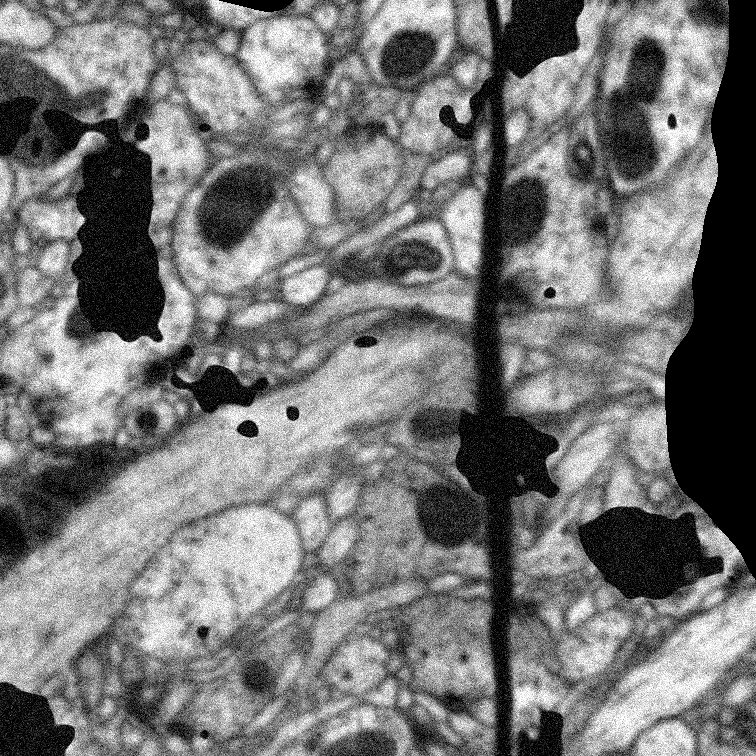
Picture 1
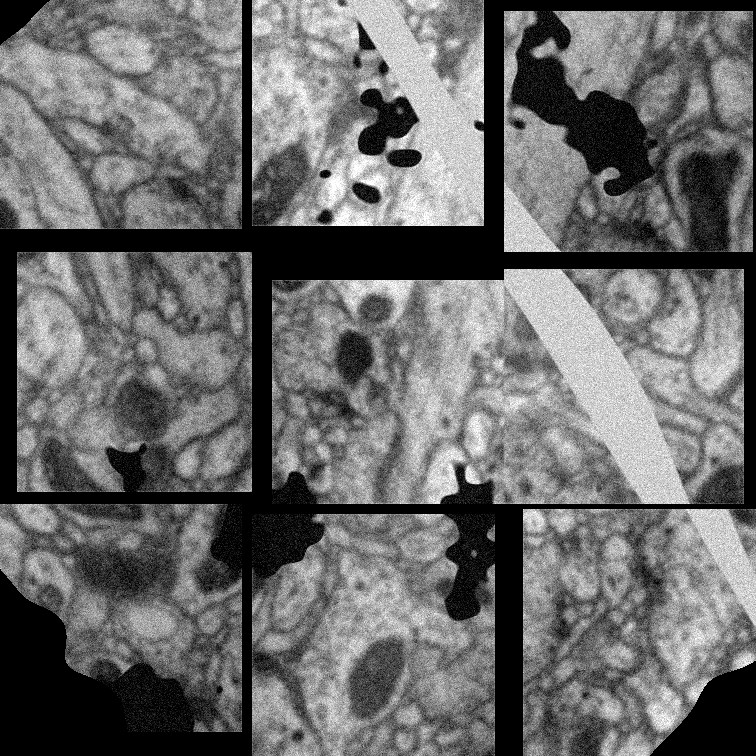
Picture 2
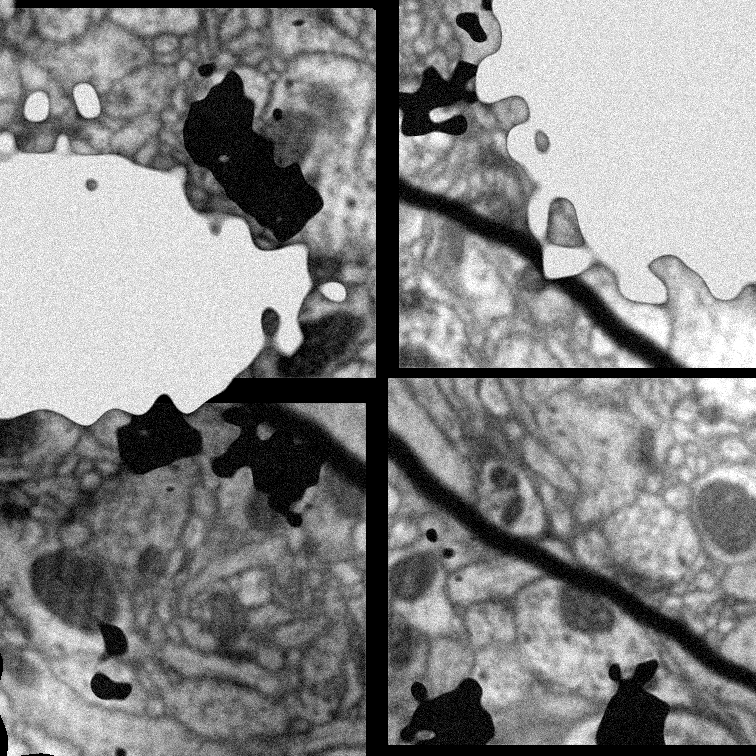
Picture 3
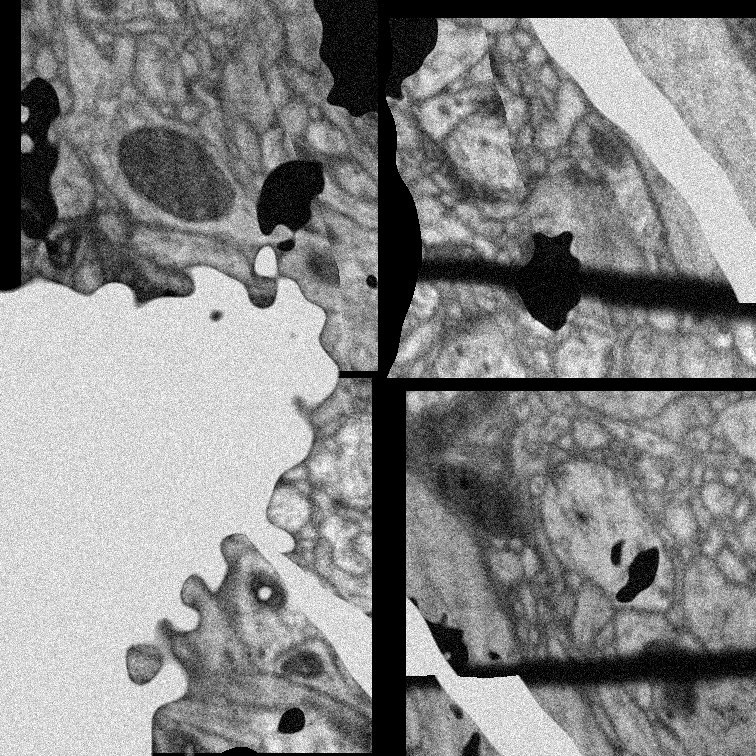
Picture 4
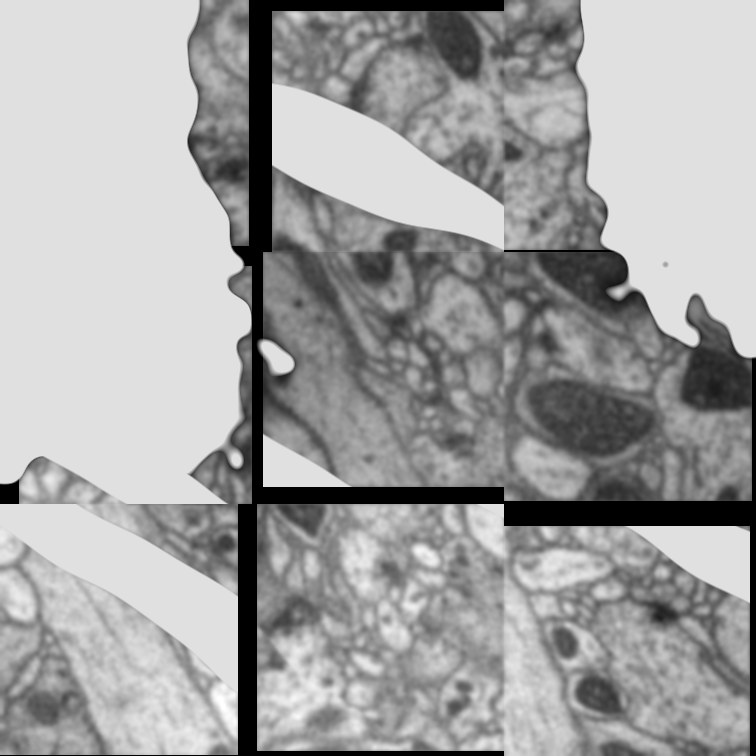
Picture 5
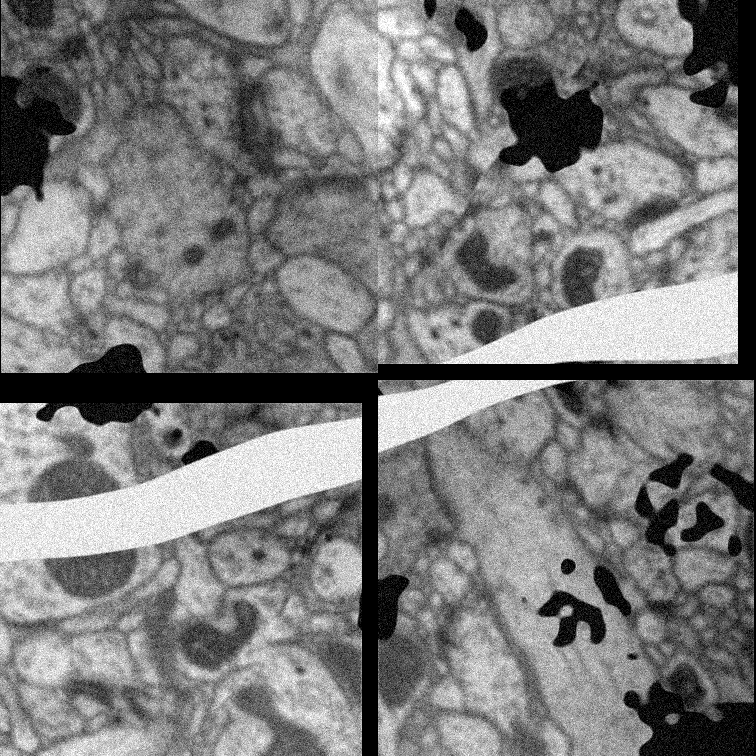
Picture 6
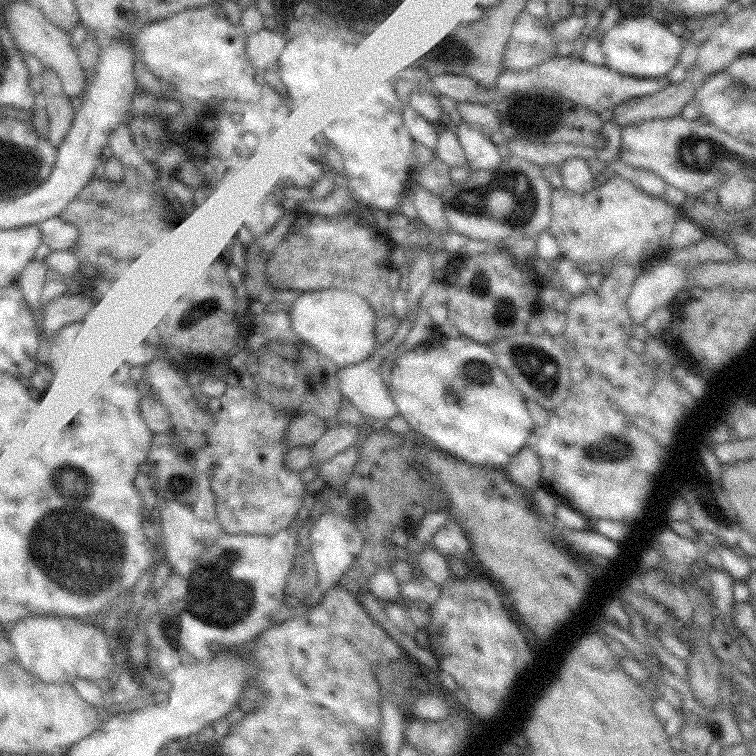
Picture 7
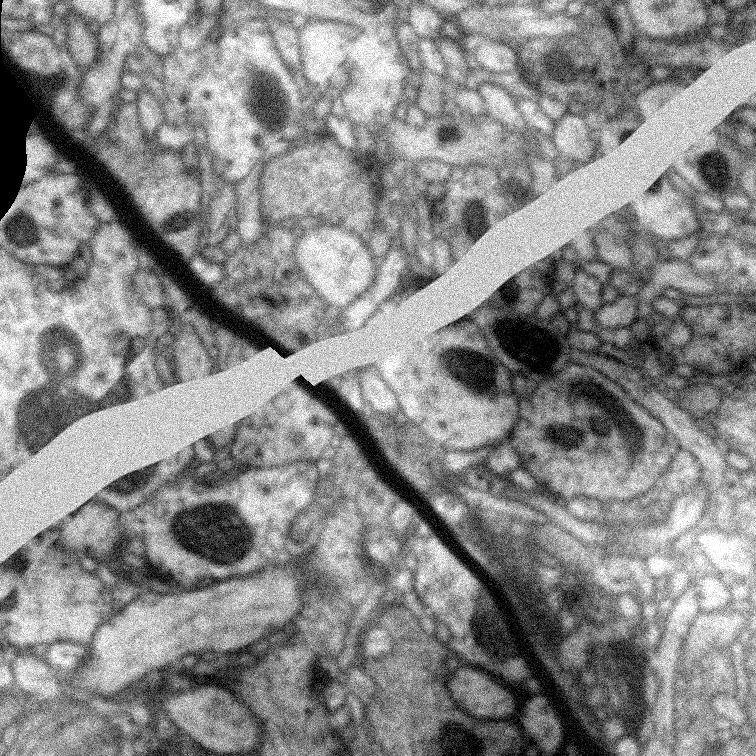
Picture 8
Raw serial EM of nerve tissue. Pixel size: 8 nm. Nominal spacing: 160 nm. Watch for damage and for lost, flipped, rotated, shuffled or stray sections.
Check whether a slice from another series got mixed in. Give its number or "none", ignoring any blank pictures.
none

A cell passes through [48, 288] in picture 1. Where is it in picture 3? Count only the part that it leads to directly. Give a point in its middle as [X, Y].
[128, 139]

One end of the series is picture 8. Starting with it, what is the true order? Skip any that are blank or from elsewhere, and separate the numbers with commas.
8, 7, 6, 2, 5, 4, 3, 1

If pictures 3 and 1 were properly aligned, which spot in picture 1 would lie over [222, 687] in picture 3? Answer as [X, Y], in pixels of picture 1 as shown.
[561, 536]

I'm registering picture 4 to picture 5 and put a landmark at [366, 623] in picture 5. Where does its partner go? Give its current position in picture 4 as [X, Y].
[218, 30]

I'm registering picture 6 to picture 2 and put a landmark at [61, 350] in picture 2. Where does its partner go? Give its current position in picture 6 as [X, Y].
[638, 25]

